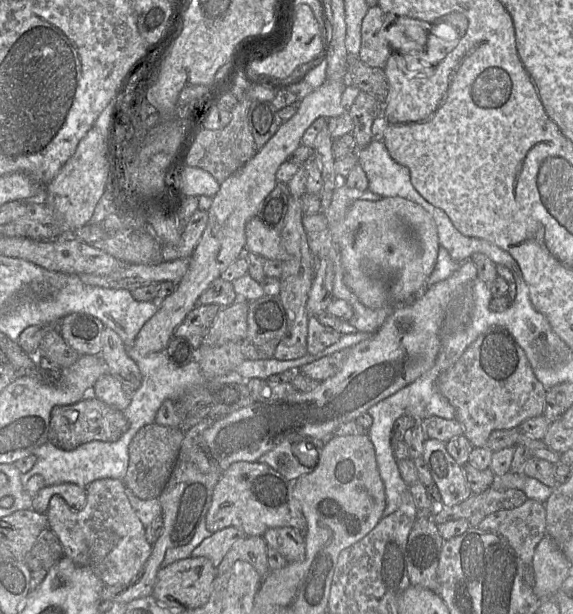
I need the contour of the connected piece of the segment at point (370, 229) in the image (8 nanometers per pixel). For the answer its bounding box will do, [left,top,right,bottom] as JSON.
[302,197,440,309]

